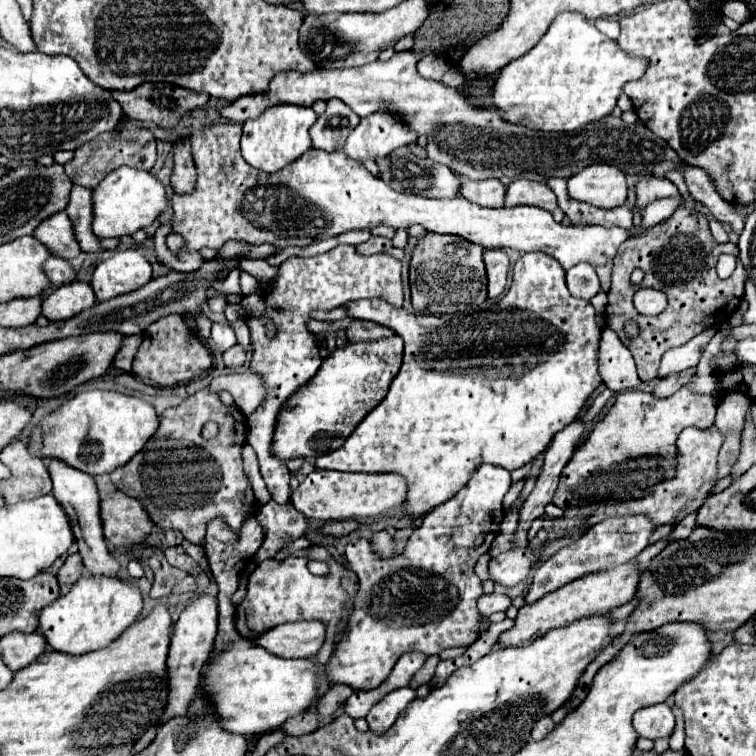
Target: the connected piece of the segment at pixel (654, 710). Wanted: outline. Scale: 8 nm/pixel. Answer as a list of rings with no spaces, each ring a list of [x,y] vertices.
[[[658,703],[652,707],[644,707],[634,715],[634,729],[640,737],[646,739],[662,739],[670,737],[674,731],[674,713],[668,703]]]

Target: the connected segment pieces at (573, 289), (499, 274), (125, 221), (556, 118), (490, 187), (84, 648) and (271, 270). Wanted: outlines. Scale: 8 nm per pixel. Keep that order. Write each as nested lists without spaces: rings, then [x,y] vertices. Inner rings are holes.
[[[578,263],[566,271],[566,283],[572,297],[592,299],[600,291],[600,281],[596,271],[588,263]]]
[[[486,251],[484,261],[488,271],[488,299],[496,299],[508,283],[508,255],[504,251]]]
[[[120,167],[108,173],[102,183],[94,189],[94,221],[92,231],[96,237],[122,237],[132,235],[138,229],[152,225],[158,215],[168,207],[168,195],[162,181],[152,173]]]
[[[566,11],[554,19],[538,45],[500,69],[494,83],[494,105],[510,121],[526,119],[536,129],[574,131],[610,115],[624,85],[640,79],[646,69],[646,59],[628,55],[582,13]]]
[[[462,179],[460,187],[462,197],[468,201],[480,205],[480,207],[504,207],[506,187],[500,183],[500,179],[484,179],[484,181],[470,181]]]
[[[82,575],[70,589],[70,593],[58,597],[52,605],[40,613],[40,631],[48,645],[56,651],[70,655],[82,655],[106,647],[118,639],[142,611],[142,593],[134,579],[106,577],[106,575]]]
[[[242,259],[239,267],[242,271],[251,274],[260,282],[271,281],[278,272],[276,267],[269,265],[264,260]]]

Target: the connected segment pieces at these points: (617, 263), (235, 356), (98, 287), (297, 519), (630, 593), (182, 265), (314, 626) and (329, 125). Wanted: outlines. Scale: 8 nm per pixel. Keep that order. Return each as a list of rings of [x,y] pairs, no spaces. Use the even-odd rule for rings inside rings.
[[[676,209],[670,219],[652,227],[644,237],[634,237],[624,241],[624,245],[620,245],[618,255],[614,259],[612,287],[608,291],[608,305],[604,311],[604,319],[606,327],[610,327],[616,335],[620,335],[626,321],[632,319],[638,323],[640,327],[638,339],[636,341],[620,339],[620,341],[634,355],[638,375],[642,381],[650,381],[656,377],[660,359],[668,349],[682,347],[704,329],[718,325],[722,321],[726,323],[738,309],[744,297],[746,273],[738,261],[734,273],[728,279],[720,279],[716,275],[716,263],[722,253],[738,257],[736,245],[730,241],[716,243],[708,229],[708,219],[702,213],[690,209]],[[634,269],[644,271],[644,281],[640,285],[630,283],[630,273]],[[642,287],[658,289],[668,297],[668,307],[658,317],[636,317],[632,295]]]
[[[234,345],[232,349],[228,349],[222,357],[224,357],[224,365],[228,369],[240,369],[246,363],[246,353],[244,353],[244,349],[240,345]]]
[[[134,249],[118,251],[114,257],[102,261],[92,277],[92,289],[98,301],[106,301],[138,289],[152,277],[152,265]]]
[[[268,501],[266,505],[262,505],[260,517],[256,519],[264,527],[266,537],[262,547],[254,555],[254,565],[274,557],[276,551],[282,547],[282,543],[296,537],[304,537],[310,527],[308,519],[300,511],[292,509],[290,503],[280,505],[276,501]]]
[[[628,561],[620,567],[604,569],[598,573],[588,573],[576,581],[566,583],[564,587],[556,589],[554,593],[544,595],[536,603],[524,605],[518,611],[514,627],[510,631],[502,633],[498,641],[500,641],[500,645],[526,645],[526,643],[534,641],[538,635],[544,635],[552,627],[566,627],[580,617],[600,613],[600,611],[602,613],[612,611],[624,603],[628,603],[636,595],[638,583],[640,583],[640,569],[638,569],[636,561]]]
[[[170,223],[158,227],[158,231],[154,233],[154,247],[156,247],[158,261],[164,261],[164,265],[168,265],[170,269],[176,269],[176,271],[192,271],[194,267],[200,267],[204,259],[200,257],[199,251],[174,254],[166,247],[168,233],[170,233]]]
[[[292,621],[284,625],[276,625],[268,633],[256,639],[256,645],[268,649],[270,653],[284,659],[298,657],[314,657],[324,645],[326,629],[324,621]]]
[[[330,99],[326,111],[318,117],[318,121],[312,125],[312,147],[322,151],[340,151],[350,135],[350,131],[358,125],[360,117],[352,113],[348,105],[342,101]]]

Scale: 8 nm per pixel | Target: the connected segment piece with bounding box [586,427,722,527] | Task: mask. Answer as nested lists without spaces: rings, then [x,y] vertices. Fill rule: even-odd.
[[[710,427],[706,431],[702,429],[684,429],[678,437],[678,471],[674,479],[662,481],[660,485],[656,485],[656,489],[648,489],[644,497],[640,499],[632,499],[632,501],[622,501],[614,507],[600,507],[598,511],[594,511],[588,517],[588,527],[594,523],[604,521],[606,517],[616,517],[616,515],[632,515],[632,513],[648,513],[650,517],[654,517],[654,521],[660,521],[660,525],[668,523],[674,525],[678,521],[682,521],[688,513],[696,511],[702,507],[702,503],[708,497],[708,491],[714,487],[716,481],[716,457],[720,451],[720,433],[716,433],[716,427]]]

